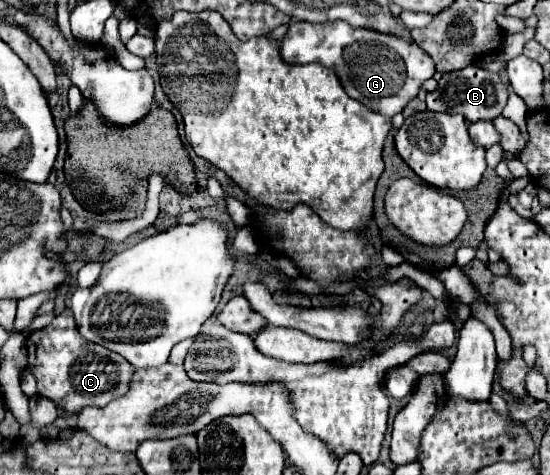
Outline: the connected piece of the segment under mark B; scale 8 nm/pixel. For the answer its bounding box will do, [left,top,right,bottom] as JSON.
[425,65,507,123]

